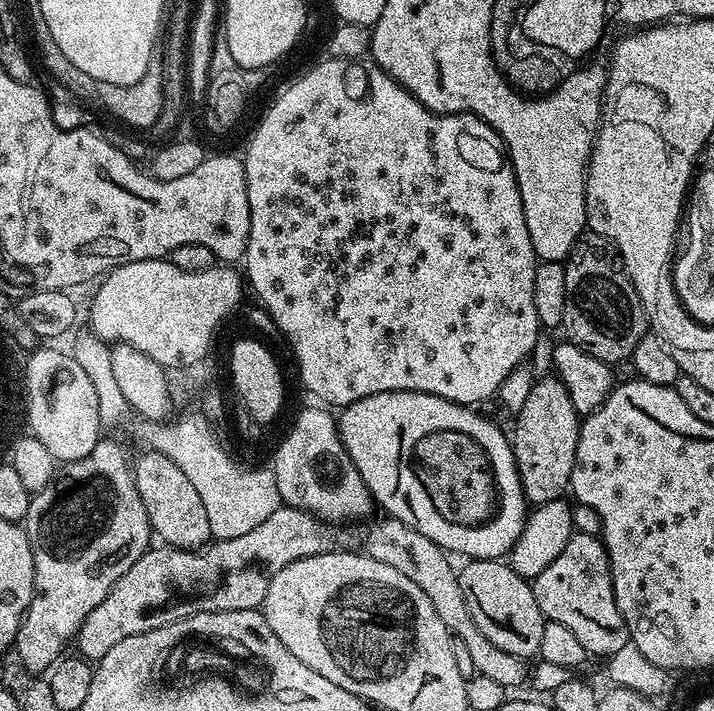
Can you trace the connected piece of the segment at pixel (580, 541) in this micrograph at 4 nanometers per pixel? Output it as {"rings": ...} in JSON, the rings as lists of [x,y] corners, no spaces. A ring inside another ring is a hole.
{"rings":[[[573,531],[566,546],[562,546],[562,554],[535,576],[531,585],[545,621],[562,622],[582,642],[585,653],[607,658],[630,642],[628,627],[614,598],[608,552],[599,535]]]}

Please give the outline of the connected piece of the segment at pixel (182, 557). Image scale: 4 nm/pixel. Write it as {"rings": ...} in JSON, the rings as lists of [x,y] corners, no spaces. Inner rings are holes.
{"rings":[[[282,506],[278,510],[274,510],[274,514],[270,514],[270,518],[266,518],[266,522],[258,522],[258,526],[254,526],[254,530],[250,530],[250,534],[238,534],[238,538],[230,538],[229,540],[216,540],[204,545],[203,548],[169,548],[167,546],[149,547],[147,552],[141,554],[138,562],[134,562],[134,566],[130,566],[130,570],[126,570],[126,574],[122,574],[122,578],[118,578],[118,582],[114,582],[114,586],[110,590],[110,594],[106,594],[106,598],[102,598],[102,602],[98,602],[98,606],[94,606],[94,610],[90,610],[90,614],[80,627],[74,639],[75,647],[79,655],[83,656],[89,662],[98,662],[110,651],[113,646],[118,646],[118,642],[122,642],[122,638],[130,638],[134,634],[142,634],[146,630],[154,630],[163,624],[169,624],[175,620],[180,620],[183,616],[189,616],[195,612],[221,612],[222,610],[250,610],[251,608],[259,609],[263,605],[266,598],[266,590],[270,586],[270,582],[274,578],[274,574],[278,574],[278,570],[282,566],[286,566],[290,562],[298,558],[306,558],[314,554],[326,554],[327,552],[359,552],[365,556],[374,558],[378,562],[386,562],[386,566],[394,566],[394,570],[398,570],[398,574],[406,574],[406,578],[410,578],[410,582],[414,582],[414,586],[418,586],[418,590],[422,590],[422,594],[426,594],[426,598],[430,598],[430,606],[434,606],[435,612],[438,613],[438,618],[442,618],[442,622],[448,627],[448,631],[453,636],[462,638],[462,643],[466,645],[466,650],[470,654],[470,662],[476,672],[486,674],[486,678],[490,678],[493,682],[498,682],[498,686],[502,686],[505,690],[512,690],[515,684],[525,683],[526,677],[529,675],[530,668],[526,663],[525,657],[515,656],[514,654],[506,654],[506,650],[498,650],[498,646],[494,646],[494,642],[490,642],[490,638],[486,638],[482,634],[482,630],[478,630],[478,626],[474,626],[474,622],[470,618],[470,610],[466,610],[466,598],[462,598],[462,586],[460,585],[460,578],[457,569],[452,568],[449,553],[444,549],[438,547],[430,538],[426,538],[426,534],[422,534],[418,530],[414,530],[414,526],[410,526],[401,520],[394,520],[391,518],[383,518],[384,520],[376,520],[377,518],[369,519],[367,522],[359,523],[355,526],[341,526],[336,522],[325,522],[311,516],[309,512],[303,512],[300,508],[289,508]]]}

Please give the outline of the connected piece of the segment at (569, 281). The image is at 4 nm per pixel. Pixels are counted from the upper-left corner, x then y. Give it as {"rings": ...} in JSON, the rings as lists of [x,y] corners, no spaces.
{"rings":[[[581,239],[563,261],[566,270],[566,311],[562,314],[565,332],[571,343],[606,365],[631,357],[634,346],[649,331],[648,316],[642,302],[628,281],[613,249],[607,243],[591,244]]]}

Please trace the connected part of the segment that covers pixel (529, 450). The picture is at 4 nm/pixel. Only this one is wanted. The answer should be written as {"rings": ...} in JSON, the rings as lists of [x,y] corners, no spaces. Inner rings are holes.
{"rings":[[[549,374],[541,380],[539,377],[533,383],[522,410],[515,413],[516,425],[513,426],[512,432],[510,428],[512,453],[516,459],[524,499],[529,505],[545,504],[550,500],[559,499],[564,492],[569,491],[581,419],[559,376]]]}

